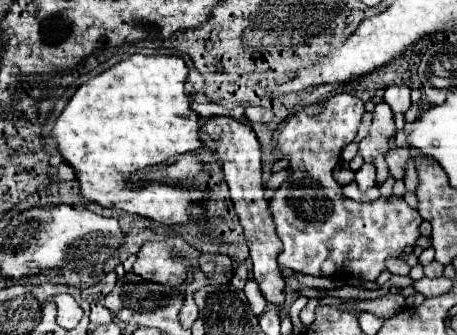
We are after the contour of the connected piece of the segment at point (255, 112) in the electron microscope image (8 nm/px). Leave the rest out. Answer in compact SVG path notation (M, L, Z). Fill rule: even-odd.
M249 106L249 108L245 108L245 116L247 116L249 122L263 122L263 124L267 124L267 122L273 120L275 114L271 110L267 110L267 108L261 108L261 106Z

